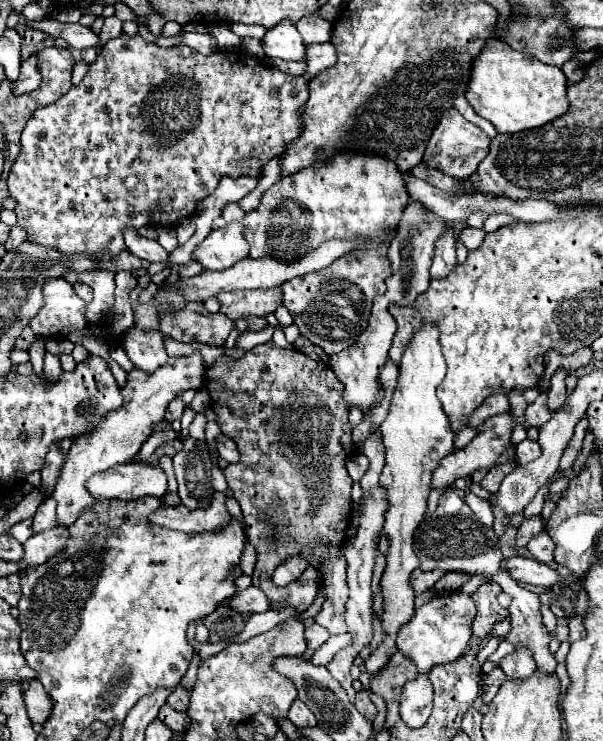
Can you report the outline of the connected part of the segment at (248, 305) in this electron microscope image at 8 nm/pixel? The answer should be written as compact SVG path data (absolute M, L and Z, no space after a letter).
M281 287L273 289L253 289L253 291L221 291L217 295L221 303L221 313L229 319L239 319L247 315L267 317L281 305Z

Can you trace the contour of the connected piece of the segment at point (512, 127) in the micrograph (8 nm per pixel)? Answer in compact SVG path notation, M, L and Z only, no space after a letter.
M489 39L473 61L465 97L475 113L491 121L499 133L517 133L541 127L569 111L565 73L559 67L533 59L529 53L511 49L501 39Z

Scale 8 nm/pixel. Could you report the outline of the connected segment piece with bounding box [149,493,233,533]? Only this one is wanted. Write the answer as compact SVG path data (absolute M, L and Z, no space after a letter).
M217 493L207 509L197 509L189 511L183 505L167 505L163 503L157 511L149 515L151 523L157 523L161 527L177 529L177 531L195 531L195 533L205 533L205 531L219 531L231 523L231 515L225 507L225 493Z

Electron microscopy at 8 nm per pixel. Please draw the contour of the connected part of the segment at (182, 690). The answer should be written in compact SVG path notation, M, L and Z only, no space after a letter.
M177 685L173 689L173 693L167 697L167 705L171 705L175 711L187 711L187 707L189 707L189 695L191 695L191 691L187 687Z

